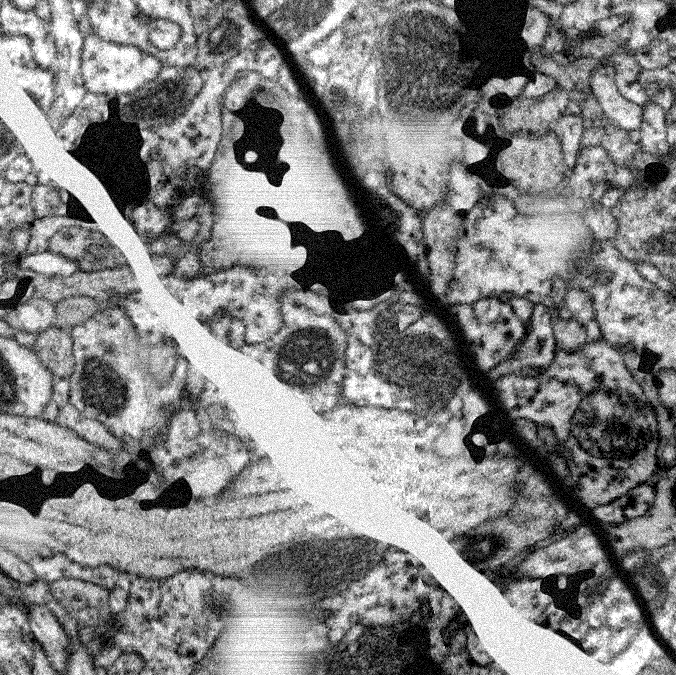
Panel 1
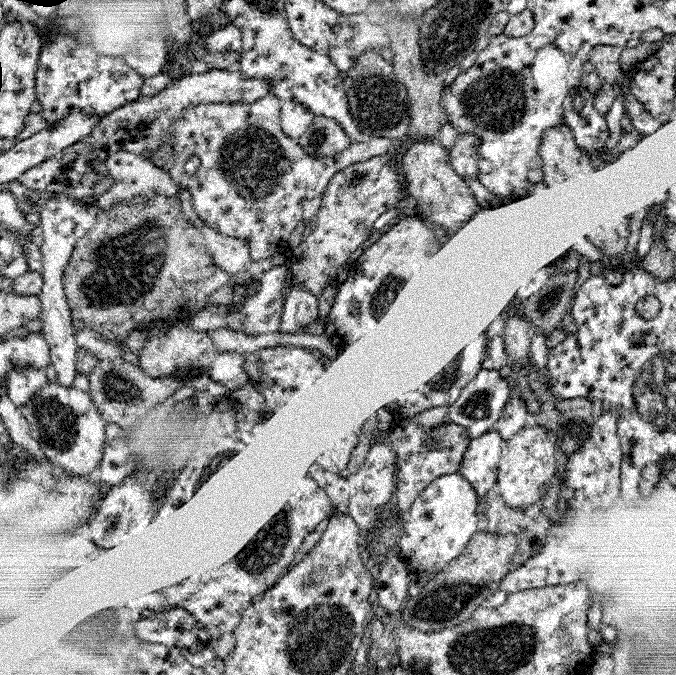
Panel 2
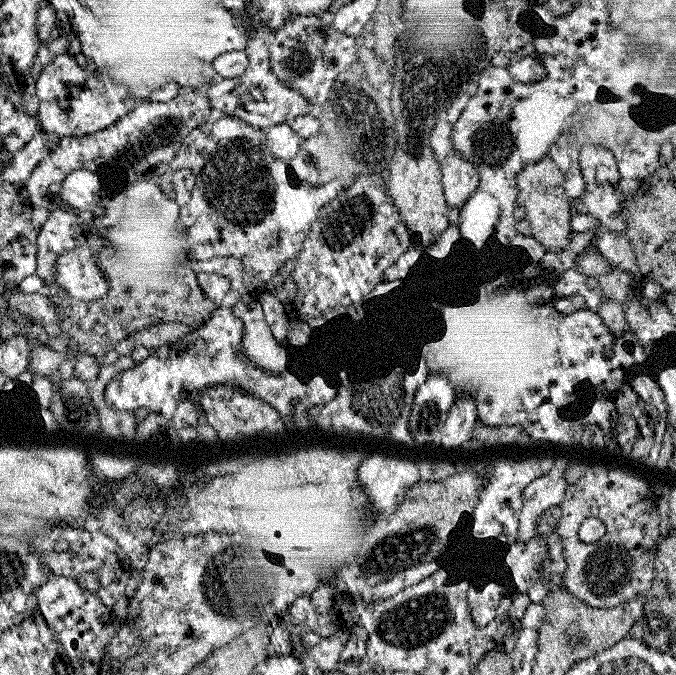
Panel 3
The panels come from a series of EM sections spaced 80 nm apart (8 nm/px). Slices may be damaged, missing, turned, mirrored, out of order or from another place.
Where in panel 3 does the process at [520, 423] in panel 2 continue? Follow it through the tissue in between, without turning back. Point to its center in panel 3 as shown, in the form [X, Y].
[461, 421]

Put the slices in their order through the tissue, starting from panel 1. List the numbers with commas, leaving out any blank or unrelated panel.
1, 3, 2

